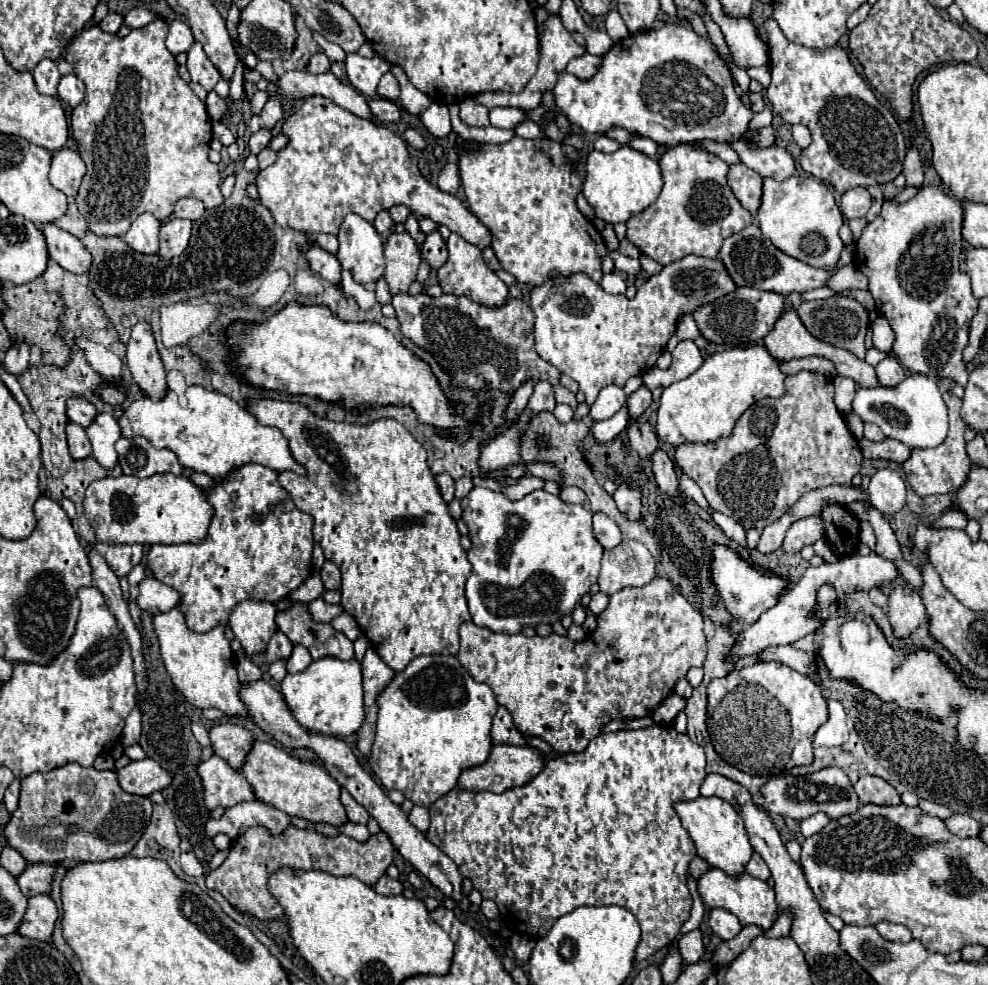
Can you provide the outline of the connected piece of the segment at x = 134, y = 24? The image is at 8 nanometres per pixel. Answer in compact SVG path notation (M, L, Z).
M141 5L141 7L135 7L123 15L123 25L131 27L131 29L139 29L139 27L145 27L147 23L151 23L153 19L157 19L157 13L149 11L147 7Z

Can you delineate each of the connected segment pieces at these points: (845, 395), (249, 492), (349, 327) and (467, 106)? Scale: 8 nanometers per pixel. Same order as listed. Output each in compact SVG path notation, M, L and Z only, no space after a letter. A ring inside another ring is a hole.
M837 375L833 379L835 383L835 405L843 415L851 413L851 401L855 397L855 381L849 377L841 377Z
M245 463L227 477L219 479L219 487L203 489L203 495L213 507L207 539L203 543L153 545L147 555L147 567L153 577L173 587L181 601L179 609L187 619L187 627L195 633L211 631L217 625L227 625L233 607L241 601L277 603L295 591L313 573L313 517L299 511L289 493L279 485L277 473L259 463Z
M289 303L267 323L233 323L227 335L233 351L237 351L235 373L253 385L291 395L315 395L323 401L341 401L345 407L369 403L411 405L419 421L449 429L461 441L467 437L463 405L453 411L431 367L377 323L345 323L327 307Z
M463 99L459 103L459 117L465 125L471 125L471 127L487 127L489 125L487 107L479 105L475 99Z

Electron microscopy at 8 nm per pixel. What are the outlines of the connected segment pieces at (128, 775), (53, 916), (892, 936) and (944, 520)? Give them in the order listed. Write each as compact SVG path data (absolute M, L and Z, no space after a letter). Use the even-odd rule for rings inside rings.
M153 759L131 761L123 769L119 769L117 775L123 791L141 797L149 797L153 791L161 791L171 783L169 775Z
M35 895L27 903L23 923L19 923L19 935L27 939L51 941L51 933L57 921L57 907L49 895Z
M881 921L875 925L875 929L879 931L879 935L887 941L901 941L901 943L907 943L911 941L911 931L903 925L897 925L897 923L889 923L889 921Z
M957 509L945 511L939 519L933 521L933 527L939 527L939 529L965 529L965 525L967 525L965 513L957 511Z

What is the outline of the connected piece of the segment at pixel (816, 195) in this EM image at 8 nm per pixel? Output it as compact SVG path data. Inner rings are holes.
M791 175L783 181L771 177L763 179L761 207L757 211L757 225L761 233L773 241L783 253L823 269L833 269L843 251L839 239L839 227L843 225L843 213L837 207L829 187L809 175Z

